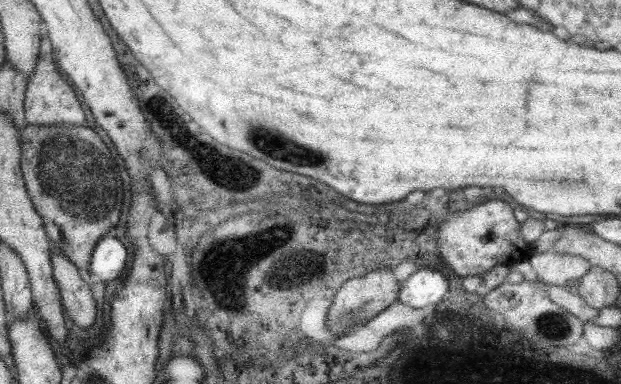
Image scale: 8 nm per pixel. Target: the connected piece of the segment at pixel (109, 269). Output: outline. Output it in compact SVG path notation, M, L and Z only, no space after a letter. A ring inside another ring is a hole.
M100 238L91 254L89 273L98 274L108 282L118 278L126 264L126 246L118 238Z

